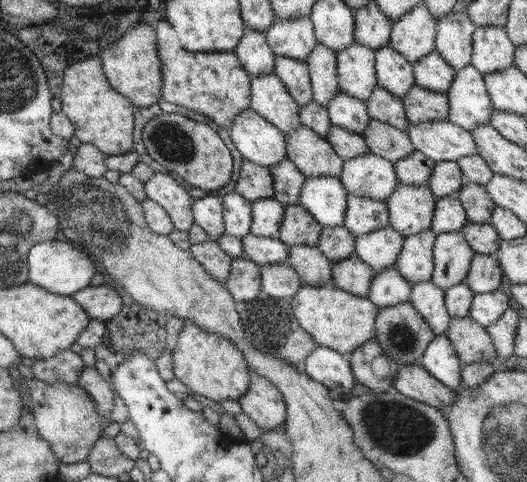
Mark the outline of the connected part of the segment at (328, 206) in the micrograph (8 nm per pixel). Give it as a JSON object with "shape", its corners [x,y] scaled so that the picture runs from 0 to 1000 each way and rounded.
{"shape":[[[583,367],[571,392],[569,425],[579,429],[611,471],[636,471],[653,465],[658,405],[645,367]]]}

